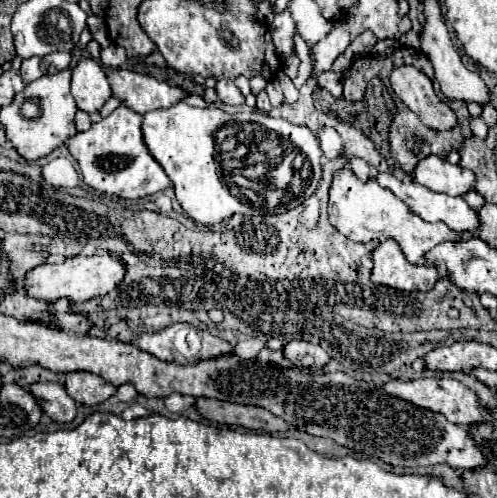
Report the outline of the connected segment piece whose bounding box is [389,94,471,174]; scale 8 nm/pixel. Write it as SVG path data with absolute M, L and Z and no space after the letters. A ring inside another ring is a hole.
M393 94L393 100L395 100L395 106L397 106L397 116L393 118L393 124L391 124L391 130L389 130L389 142L391 142L391 156L393 160L399 164L399 168L407 174L413 174L415 166L419 160L423 160L425 156L429 154L435 154L439 158L445 158L449 152L453 150L459 150L463 140L465 138L471 138L471 130L469 130L469 112L467 112L467 104L465 102L451 102L451 108L453 112L457 114L457 120L459 120L459 126L455 126L453 130L449 132L433 132L431 128L425 128L425 124L421 124L421 120L417 120L417 116L405 106L399 102L399 98Z

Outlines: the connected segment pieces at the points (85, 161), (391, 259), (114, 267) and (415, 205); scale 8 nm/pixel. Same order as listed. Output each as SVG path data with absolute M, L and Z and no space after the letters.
M119 106L101 122L93 122L87 132L77 132L65 142L69 154L77 160L83 182L87 186L95 188L97 192L115 194L129 200L145 198L171 186L165 170L149 154L143 142L141 122L143 114L137 114L127 106Z
M385 240L373 250L373 270L371 270L371 282L391 286L397 290L413 292L429 292L435 282L439 280L437 268L423 264L411 264L403 256L399 244L395 240Z
M95 254L95 256L71 256L63 264L41 264L33 270L29 270L23 276L23 286L27 290L27 296L55 302L59 298L67 298L69 302L85 302L97 296L103 296L111 292L125 276L125 266L113 258L111 254Z
M377 174L375 178L381 186L391 188L395 196L405 200L413 212L417 212L425 222L445 222L451 230L461 234L473 234L479 228L479 214L477 210L469 208L463 198L453 198L447 194L433 192L417 182L399 182L391 174Z

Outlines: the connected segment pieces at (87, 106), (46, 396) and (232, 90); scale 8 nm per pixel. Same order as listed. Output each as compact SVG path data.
M81 58L73 68L71 94L77 106L85 112L101 110L107 98L111 98L111 88L103 68L93 58Z
M37 382L29 386L29 392L37 398L43 414L55 422L71 422L77 414L75 400L65 392L63 384Z
M217 80L215 92L217 92L217 96L219 96L219 100L221 100L223 104L241 106L241 104L245 102L243 94L241 94L239 88L233 84L233 80Z

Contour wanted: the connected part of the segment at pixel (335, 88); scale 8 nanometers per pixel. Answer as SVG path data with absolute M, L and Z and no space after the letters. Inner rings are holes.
M323 72L319 78L317 78L319 86L325 88L327 92L331 92L335 98L341 98L343 96L343 88L341 88L341 78L335 74L335 72Z

